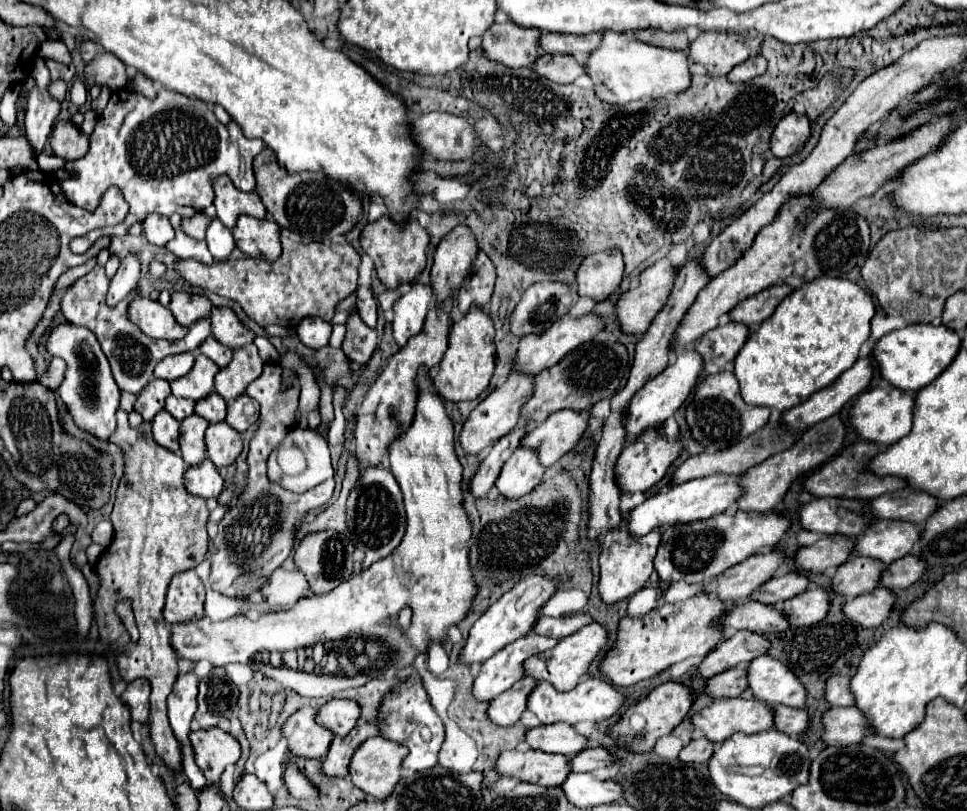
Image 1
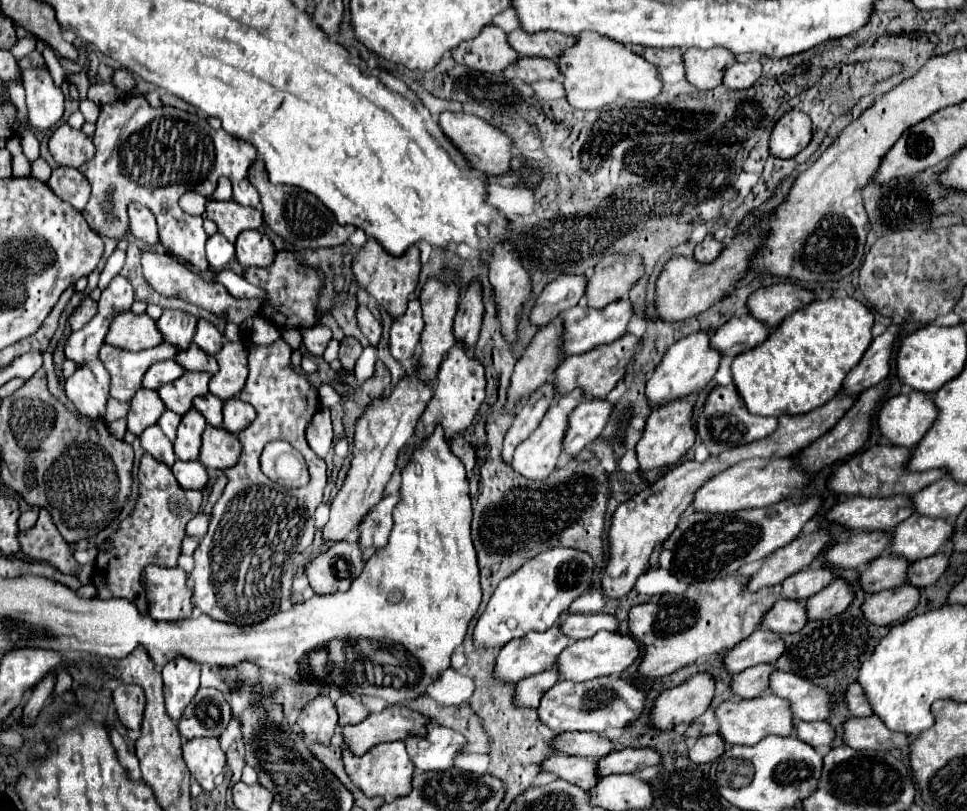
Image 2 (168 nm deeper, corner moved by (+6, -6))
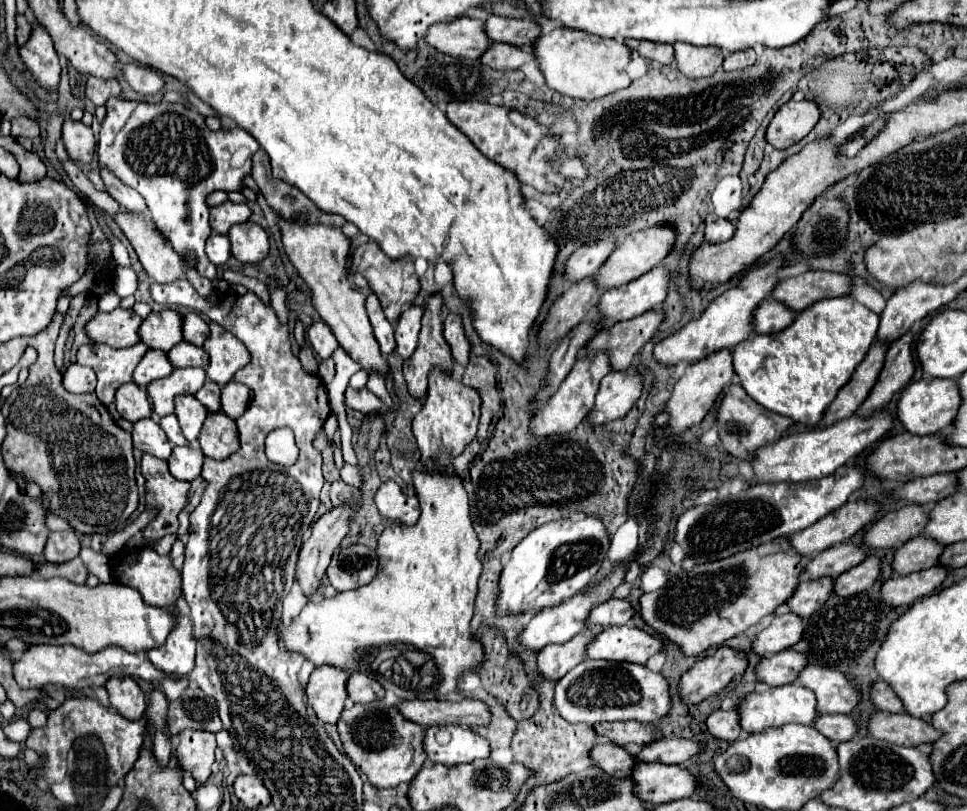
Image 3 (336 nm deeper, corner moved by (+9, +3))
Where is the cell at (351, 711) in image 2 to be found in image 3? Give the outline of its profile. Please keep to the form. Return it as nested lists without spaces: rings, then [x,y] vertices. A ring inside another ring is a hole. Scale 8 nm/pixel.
[[[353,672],[347,682],[349,700],[355,704],[369,704],[375,700],[381,700],[385,696],[385,688],[369,674]]]

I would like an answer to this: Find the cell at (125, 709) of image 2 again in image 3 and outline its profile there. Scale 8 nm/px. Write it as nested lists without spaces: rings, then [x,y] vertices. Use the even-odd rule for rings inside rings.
[[[113,676],[105,684],[111,706],[127,720],[139,720],[145,710],[145,694],[131,676]]]

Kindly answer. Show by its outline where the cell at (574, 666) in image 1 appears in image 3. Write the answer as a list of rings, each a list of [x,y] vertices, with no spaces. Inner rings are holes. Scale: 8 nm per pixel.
[[[609,626],[589,644],[587,656],[615,662],[647,664],[653,654],[663,652],[663,642],[657,636],[639,628]]]

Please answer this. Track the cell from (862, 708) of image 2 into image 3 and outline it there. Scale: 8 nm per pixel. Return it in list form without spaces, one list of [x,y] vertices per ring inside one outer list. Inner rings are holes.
[[[877,680],[871,688],[871,700],[879,710],[887,710],[887,712],[895,712],[901,714],[905,712],[903,704],[899,704],[899,696],[895,696],[895,690],[883,680]]]

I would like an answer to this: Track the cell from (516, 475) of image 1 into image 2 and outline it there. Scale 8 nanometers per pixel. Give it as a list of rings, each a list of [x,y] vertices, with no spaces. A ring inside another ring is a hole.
[[[574,389],[572,393],[560,397],[544,415],[540,427],[526,439],[522,441],[516,451],[514,451],[514,459],[512,459],[512,469],[530,479],[530,481],[536,481],[536,479],[546,479],[552,471],[554,471],[554,465],[556,465],[556,459],[560,455],[560,441],[564,437],[564,431],[566,431],[566,425],[568,425],[568,415],[570,411],[582,401],[582,391],[580,389]]]

